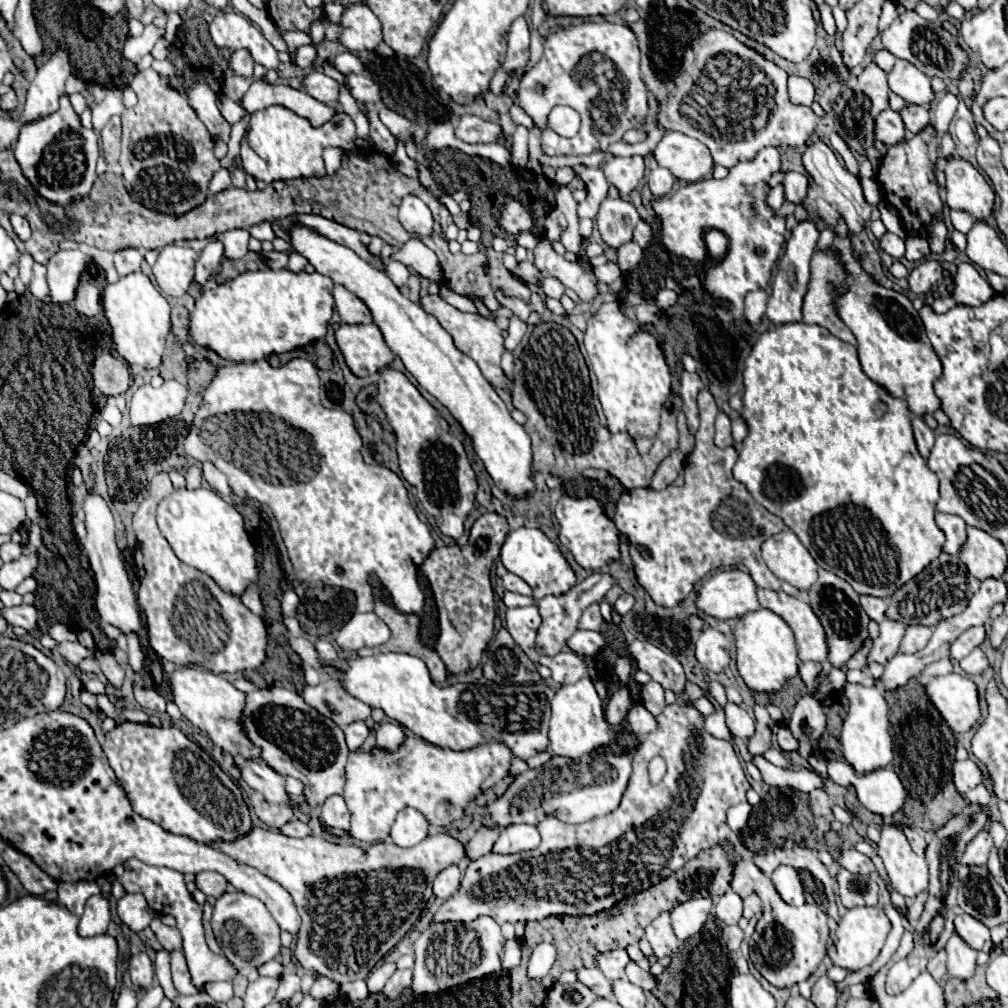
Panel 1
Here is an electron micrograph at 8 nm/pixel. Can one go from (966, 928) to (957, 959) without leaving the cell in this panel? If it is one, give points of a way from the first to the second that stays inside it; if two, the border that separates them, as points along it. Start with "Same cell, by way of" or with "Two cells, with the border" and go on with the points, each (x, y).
Two cells, with the border (955, 932), (972, 949), (975, 949), (978, 952)

